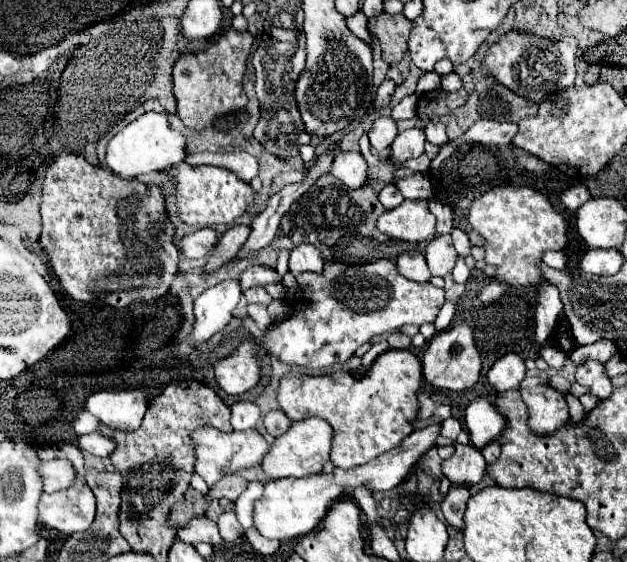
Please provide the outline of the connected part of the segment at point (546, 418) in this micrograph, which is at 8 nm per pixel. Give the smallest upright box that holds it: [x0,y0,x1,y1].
[519,384,569,436]

